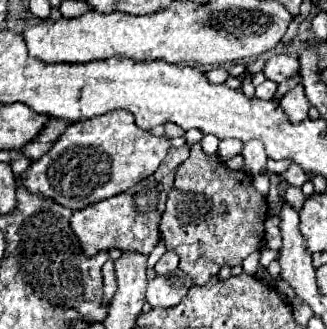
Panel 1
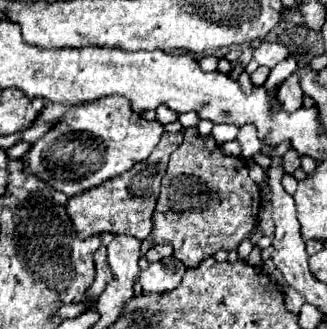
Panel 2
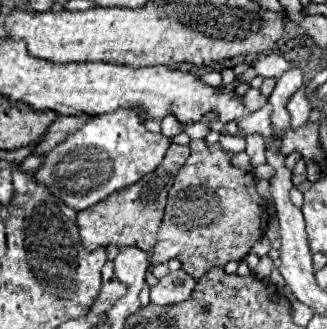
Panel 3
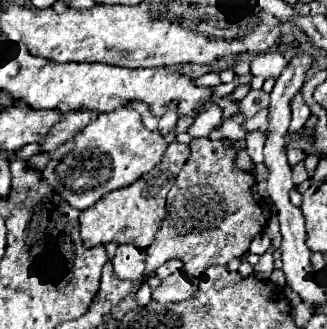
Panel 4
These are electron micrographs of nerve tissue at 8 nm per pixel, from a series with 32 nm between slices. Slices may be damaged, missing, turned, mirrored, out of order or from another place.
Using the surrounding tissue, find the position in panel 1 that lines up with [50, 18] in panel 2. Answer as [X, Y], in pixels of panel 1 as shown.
[56, 33]

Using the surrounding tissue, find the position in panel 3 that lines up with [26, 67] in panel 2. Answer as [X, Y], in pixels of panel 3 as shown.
[32, 82]

